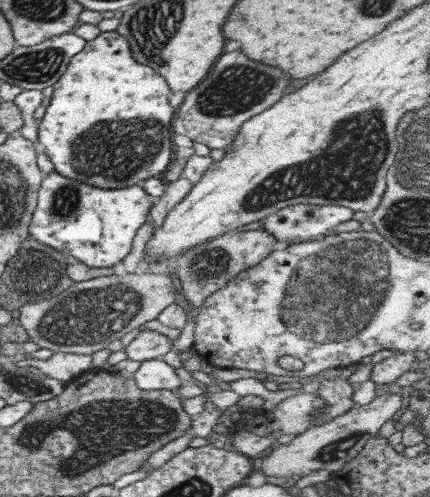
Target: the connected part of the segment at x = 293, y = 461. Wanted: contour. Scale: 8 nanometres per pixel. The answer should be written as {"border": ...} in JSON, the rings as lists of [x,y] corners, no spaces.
{"border":[[[384,393],[374,397],[367,404],[351,407],[346,413],[336,415],[327,423],[311,425],[300,435],[295,435],[287,445],[279,445],[273,448],[271,453],[267,453],[261,461],[261,472],[265,476],[287,479],[292,475],[302,478],[313,470],[327,470],[330,474],[336,474],[363,448],[365,441],[377,435],[381,425],[390,420],[391,416],[401,408],[401,399],[400,394]]]}

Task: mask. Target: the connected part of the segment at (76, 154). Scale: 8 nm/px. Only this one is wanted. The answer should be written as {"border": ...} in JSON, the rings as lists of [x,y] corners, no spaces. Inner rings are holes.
{"border":[[[115,31],[100,32],[95,38],[86,41],[83,48],[74,54],[67,63],[63,74],[56,80],[52,86],[53,91],[50,96],[49,104],[46,106],[44,114],[40,121],[38,121],[37,144],[40,151],[45,153],[52,162],[55,172],[61,176],[71,178],[72,181],[81,181],[88,185],[93,185],[99,190],[111,190],[111,188],[125,188],[126,186],[133,186],[139,184],[143,179],[151,177],[160,177],[161,173],[167,168],[171,160],[172,151],[172,135],[170,130],[170,122],[174,116],[175,109],[169,106],[167,101],[167,84],[165,80],[153,72],[149,66],[141,66],[131,58],[129,52],[128,42]]]}

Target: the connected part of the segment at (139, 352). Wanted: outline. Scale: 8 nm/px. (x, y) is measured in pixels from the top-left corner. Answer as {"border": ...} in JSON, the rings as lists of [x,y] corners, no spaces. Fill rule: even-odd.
{"border":[[[141,330],[135,339],[123,348],[126,359],[143,361],[161,358],[171,348],[172,341],[153,330]]]}

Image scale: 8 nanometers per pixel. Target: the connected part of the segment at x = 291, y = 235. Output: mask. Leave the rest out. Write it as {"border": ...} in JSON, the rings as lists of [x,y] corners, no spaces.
{"border":[[[297,204],[281,208],[278,212],[267,215],[267,218],[259,221],[262,227],[259,230],[267,232],[287,244],[294,242],[313,241],[319,237],[328,235],[338,224],[347,222],[352,218],[353,211],[341,206],[322,206],[319,204]]]}

